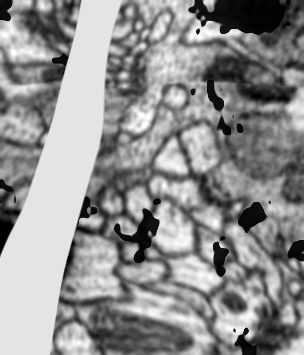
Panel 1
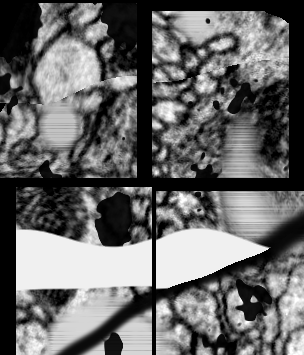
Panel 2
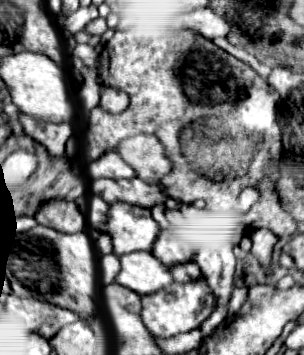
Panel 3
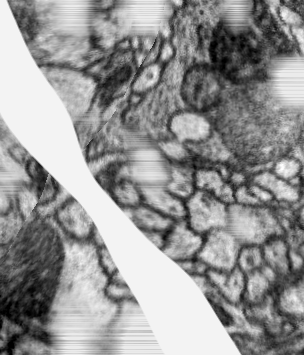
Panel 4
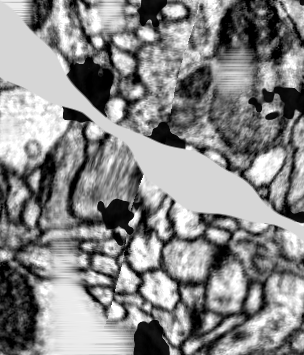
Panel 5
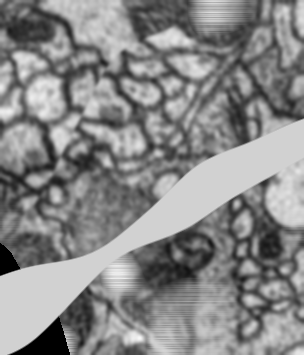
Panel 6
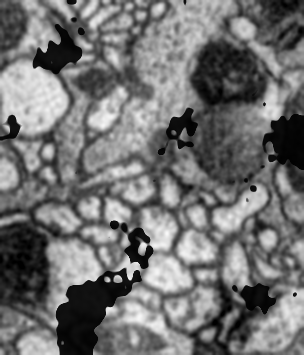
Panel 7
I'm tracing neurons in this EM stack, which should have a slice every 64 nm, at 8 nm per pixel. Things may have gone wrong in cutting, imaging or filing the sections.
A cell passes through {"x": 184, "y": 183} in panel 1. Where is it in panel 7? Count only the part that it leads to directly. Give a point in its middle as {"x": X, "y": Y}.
{"x": 141, "y": 192}

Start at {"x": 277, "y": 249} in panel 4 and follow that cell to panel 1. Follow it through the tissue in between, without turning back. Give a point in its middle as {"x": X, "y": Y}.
{"x": 249, "y": 253}

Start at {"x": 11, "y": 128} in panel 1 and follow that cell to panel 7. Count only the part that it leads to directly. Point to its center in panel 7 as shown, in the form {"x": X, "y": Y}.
{"x": 29, "y": 150}

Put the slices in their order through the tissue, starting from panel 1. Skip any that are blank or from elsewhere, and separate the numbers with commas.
1, 3, 7, 5, 4, 6, 2

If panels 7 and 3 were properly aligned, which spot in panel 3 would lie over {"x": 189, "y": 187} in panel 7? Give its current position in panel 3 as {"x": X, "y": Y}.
{"x": 176, "y": 194}

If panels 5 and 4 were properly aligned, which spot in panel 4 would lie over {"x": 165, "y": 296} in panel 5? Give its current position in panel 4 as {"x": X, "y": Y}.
{"x": 222, "y": 252}

